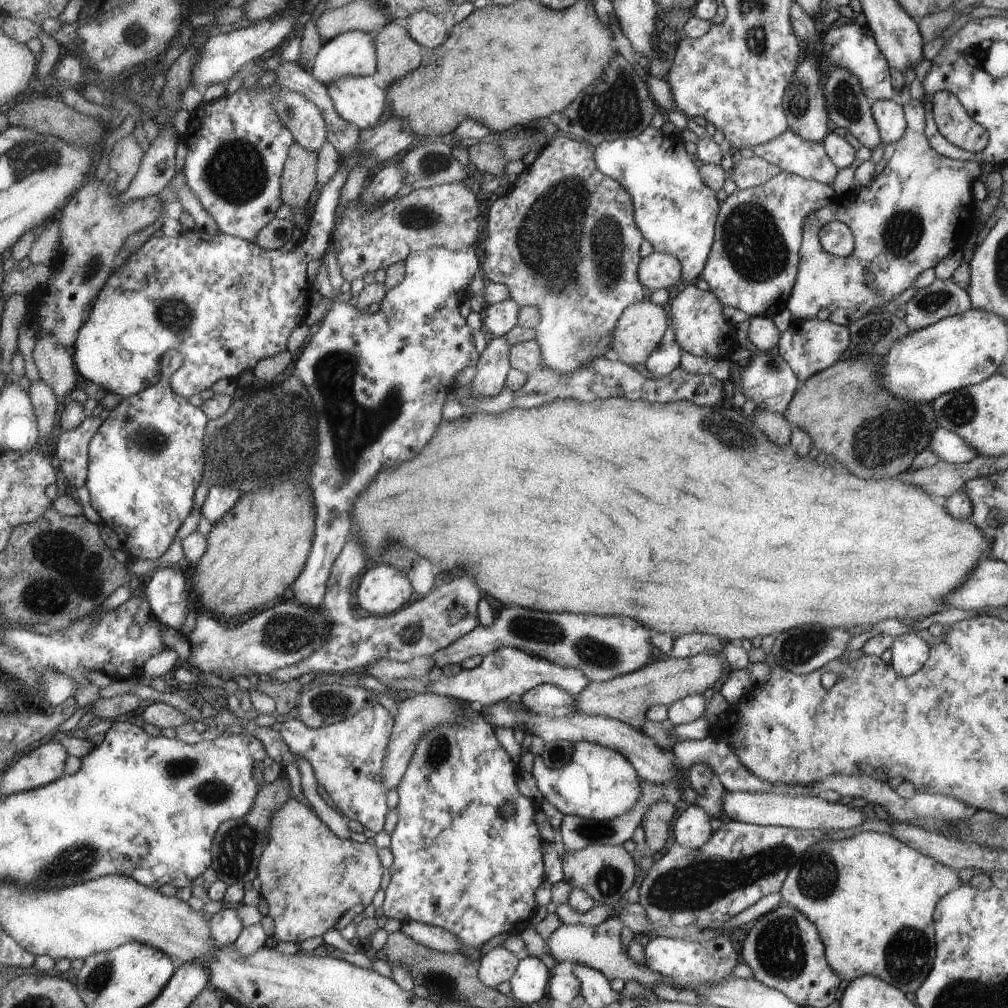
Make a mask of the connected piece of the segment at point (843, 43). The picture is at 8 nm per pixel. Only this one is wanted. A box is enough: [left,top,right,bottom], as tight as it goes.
[822,21,900,102]

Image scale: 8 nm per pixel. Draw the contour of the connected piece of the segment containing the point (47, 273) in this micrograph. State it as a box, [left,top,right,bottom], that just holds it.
[2,264,53,300]

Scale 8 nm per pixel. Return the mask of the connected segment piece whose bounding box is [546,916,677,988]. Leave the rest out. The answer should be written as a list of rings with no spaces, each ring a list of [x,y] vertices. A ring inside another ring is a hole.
[[[618,916],[608,918],[600,926],[594,927],[580,924],[563,924],[556,932],[552,932],[552,935],[546,940],[547,947],[558,963],[568,961],[572,964],[579,963],[594,968],[594,970],[602,972],[610,981],[615,978],[621,978],[625,983],[628,980],[636,980],[636,982],[646,987],[656,986],[658,982],[666,982],[666,984],[670,982],[674,988],[677,988],[676,984],[666,976],[652,972],[647,966],[638,966],[634,960],[628,958],[627,952],[622,950],[621,928],[622,922],[618,920]]]

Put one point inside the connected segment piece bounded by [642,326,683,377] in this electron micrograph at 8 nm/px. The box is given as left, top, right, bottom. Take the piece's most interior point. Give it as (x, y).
(667, 357)

